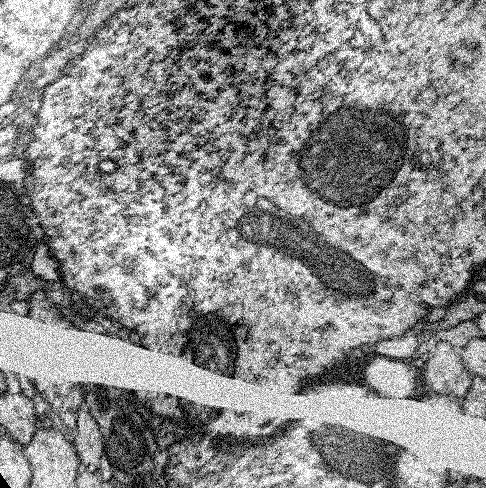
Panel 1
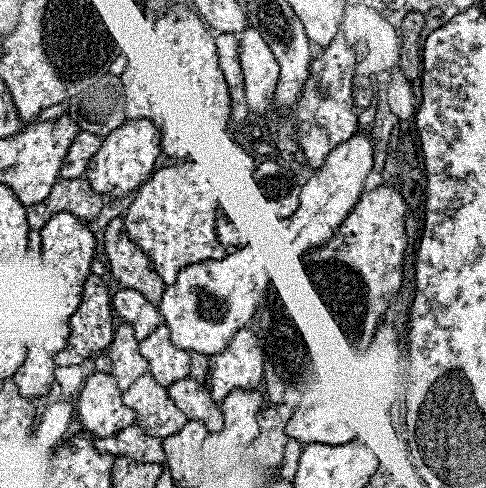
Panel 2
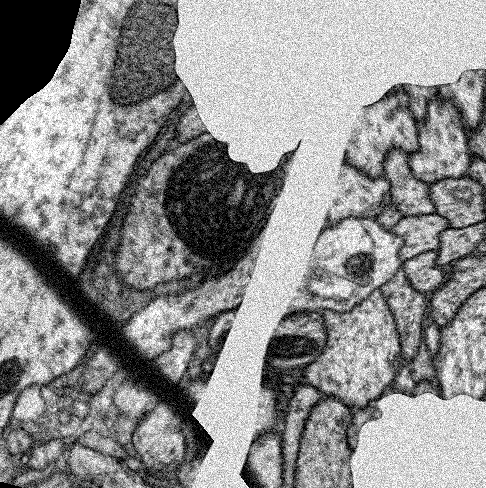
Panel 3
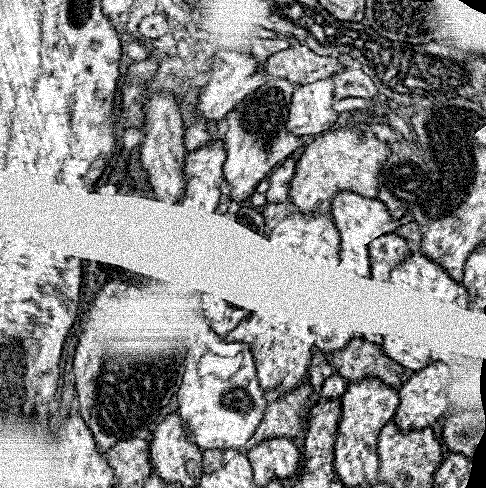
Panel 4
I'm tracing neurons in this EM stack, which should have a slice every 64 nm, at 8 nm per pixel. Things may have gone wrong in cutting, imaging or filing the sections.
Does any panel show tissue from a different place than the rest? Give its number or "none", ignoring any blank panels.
1

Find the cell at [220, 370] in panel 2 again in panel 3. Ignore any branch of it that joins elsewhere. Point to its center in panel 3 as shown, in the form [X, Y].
[350, 192]

